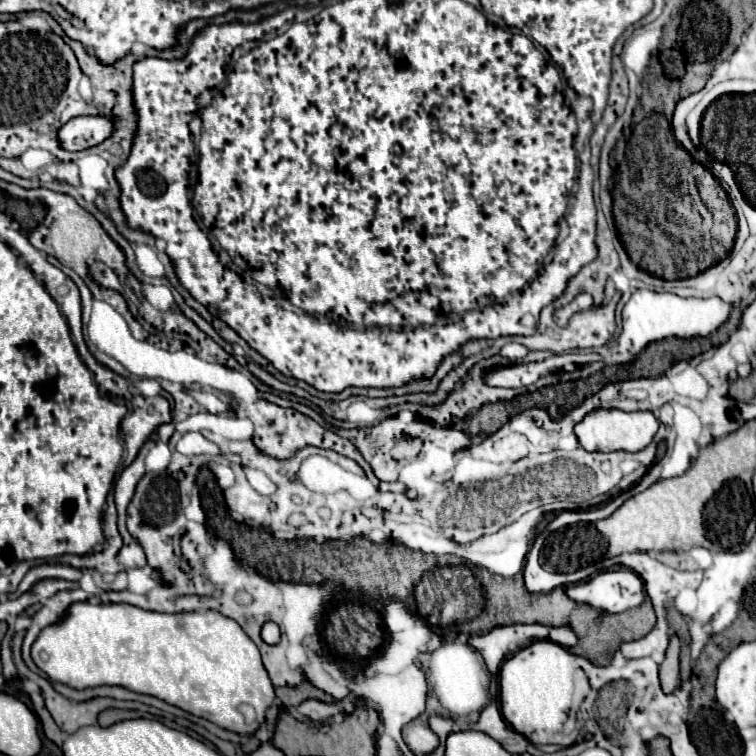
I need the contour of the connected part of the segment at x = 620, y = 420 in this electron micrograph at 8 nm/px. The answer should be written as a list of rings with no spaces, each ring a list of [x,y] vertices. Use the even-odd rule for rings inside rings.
[[[597,410],[587,414],[577,426],[575,434],[587,452],[639,452],[647,448],[659,430],[659,420],[651,412],[623,412],[623,410]]]

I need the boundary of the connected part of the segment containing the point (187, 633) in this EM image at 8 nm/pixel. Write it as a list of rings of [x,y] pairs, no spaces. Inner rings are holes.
[[[75,602],[71,608],[69,608],[69,614],[63,622],[59,624],[53,624],[53,626],[47,626],[41,630],[39,638],[35,640],[33,648],[31,648],[31,656],[35,660],[35,664],[49,674],[51,680],[57,680],[57,682],[63,682],[67,686],[73,686],[73,688],[91,688],[91,686],[103,686],[103,684],[109,684],[109,686],[125,686],[133,692],[141,692],[141,694],[149,694],[149,696],[155,696],[159,700],[165,700],[167,704],[173,704],[185,712],[191,712],[195,716],[201,716],[229,732],[235,732],[239,736],[245,736],[245,734],[253,734],[263,722],[265,722],[265,710],[275,702],[275,688],[271,684],[271,678],[267,674],[267,670],[263,668],[263,662],[261,662],[261,654],[259,654],[259,648],[253,644],[251,638],[247,638],[247,634],[243,632],[243,628],[231,620],[231,618],[225,618],[223,614],[215,612],[215,610],[203,610],[203,612],[181,612],[181,614],[159,614],[159,612],[149,612],[149,610],[141,610],[133,604],[89,604],[89,602]],[[249,706],[251,710],[255,710],[255,718],[253,720],[247,720],[243,716],[243,708]]]

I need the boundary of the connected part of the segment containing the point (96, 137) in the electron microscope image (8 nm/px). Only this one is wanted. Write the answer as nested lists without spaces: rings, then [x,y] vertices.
[[[79,116],[59,128],[59,146],[67,152],[81,152],[111,136],[111,120],[103,116]]]

